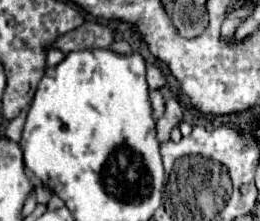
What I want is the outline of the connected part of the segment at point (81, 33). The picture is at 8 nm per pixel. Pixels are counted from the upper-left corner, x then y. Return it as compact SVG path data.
M85 21L75 31L61 35L53 43L53 47L61 49L63 53L71 53L71 51L83 51L83 49L107 49L111 43L113 43L111 29L95 21Z

